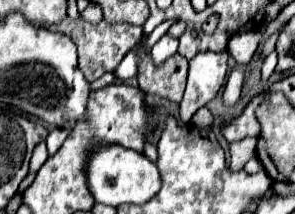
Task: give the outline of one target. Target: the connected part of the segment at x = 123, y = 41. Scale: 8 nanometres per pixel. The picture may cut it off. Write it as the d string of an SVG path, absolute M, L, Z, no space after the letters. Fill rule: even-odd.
M68 18L64 22L52 26L52 30L68 34L74 40L74 44L78 46L78 64L80 64L80 70L84 72L88 82L94 82L102 74L112 72L122 62L122 58L130 52L130 48L138 40L142 40L142 36L144 36L142 28L138 28L134 24L110 24L106 20L100 20L98 24L92 24L92 22L86 22L82 18L78 18L78 20ZM64 22L68 22L68 24L64 24Z

